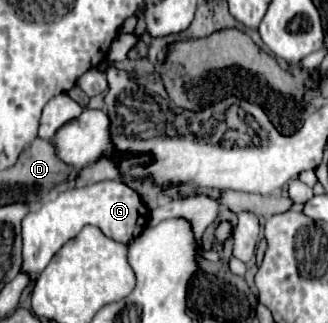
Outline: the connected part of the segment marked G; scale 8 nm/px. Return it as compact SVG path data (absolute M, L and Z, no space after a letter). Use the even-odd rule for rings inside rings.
M101 181L83 187L65 186L55 189L47 193L39 203L31 205L29 215L25 215L25 219L21 221L21 235L23 235L21 271L29 275L33 285L41 275L41 271L51 261L51 257L69 239L73 239L85 225L95 225L107 237L127 245L131 239L141 235L141 231L147 227L147 219L149 219L149 209L143 205L139 195L119 181Z

